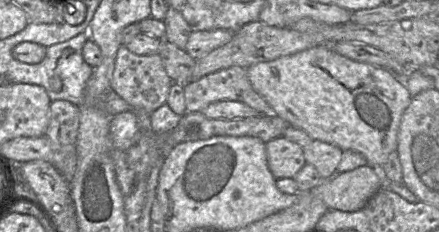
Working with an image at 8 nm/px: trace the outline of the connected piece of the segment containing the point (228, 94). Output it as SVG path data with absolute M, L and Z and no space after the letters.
M240 66L208 74L183 88L187 113L202 112L209 104L218 101L236 101L260 115L272 114L269 104L252 88L247 69Z

